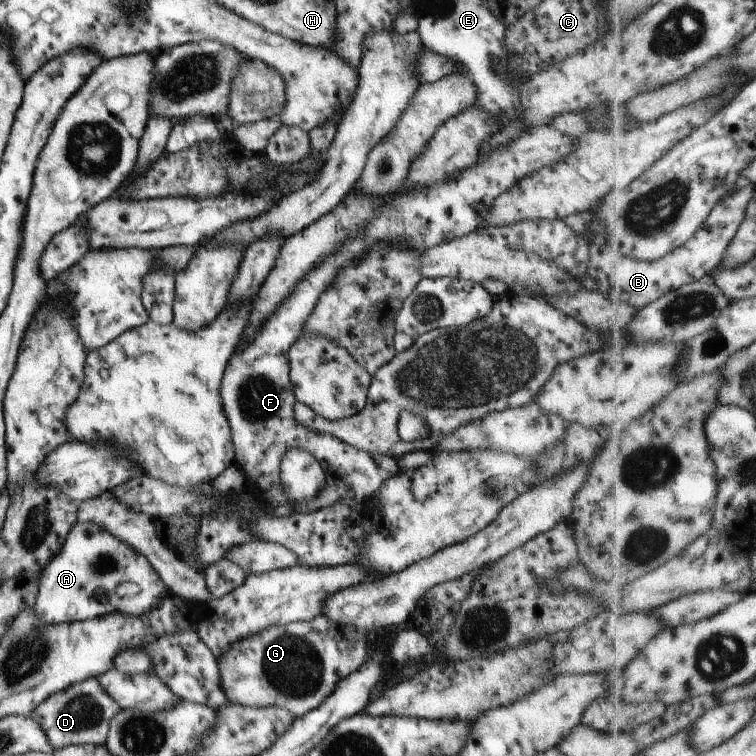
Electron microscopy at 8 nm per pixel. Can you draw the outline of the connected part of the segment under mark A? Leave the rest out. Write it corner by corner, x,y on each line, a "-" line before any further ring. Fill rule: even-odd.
81,523
69,529
60,551
38,574
32,611
43,624
75,622
109,612
140,615
146,613
147,608
156,607
165,590
163,582
143,556
135,554
127,544
115,540
106,530
-
119,584
135,584
139,590
135,594
117,596
115,588

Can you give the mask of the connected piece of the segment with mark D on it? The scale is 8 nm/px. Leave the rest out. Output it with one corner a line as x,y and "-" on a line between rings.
93,677
51,694
29,716
43,729
50,745
54,749
60,749
67,745
103,745
108,722
120,710
120,706
104,692
96,677

